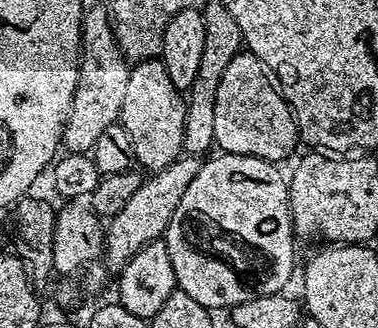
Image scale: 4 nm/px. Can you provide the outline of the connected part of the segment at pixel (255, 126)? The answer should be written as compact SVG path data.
M240 53L233 57L233 61L229 61L229 69L225 69L221 85L217 85L213 133L220 152L228 155L252 155L272 161L285 158L297 144L299 129L295 126L291 106L256 55Z

